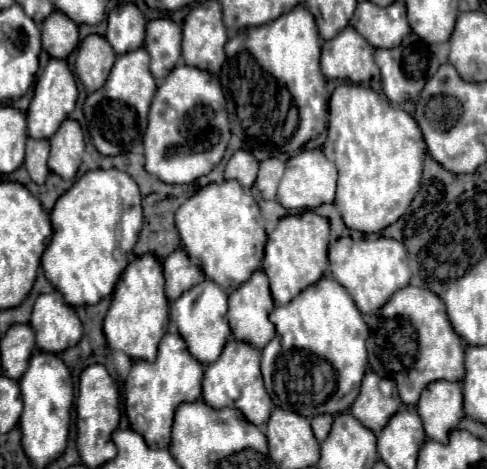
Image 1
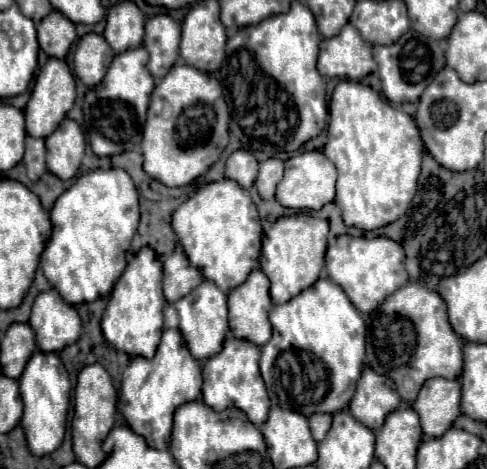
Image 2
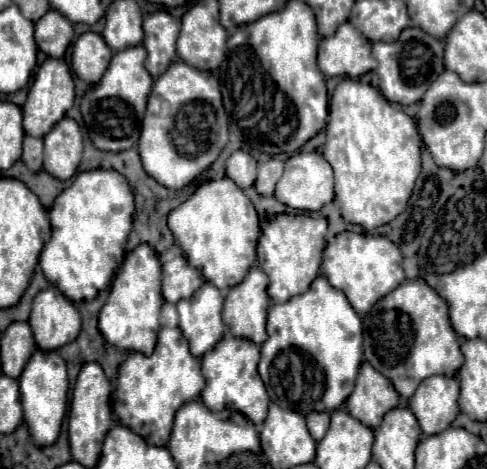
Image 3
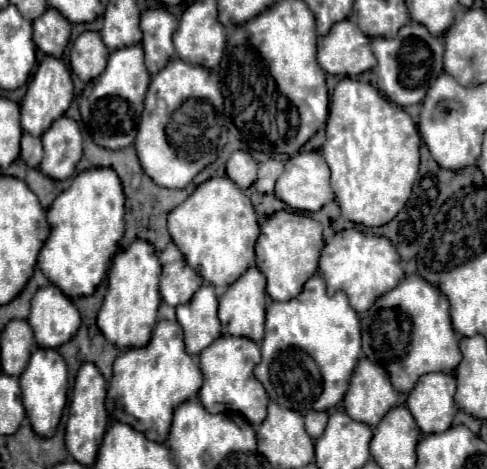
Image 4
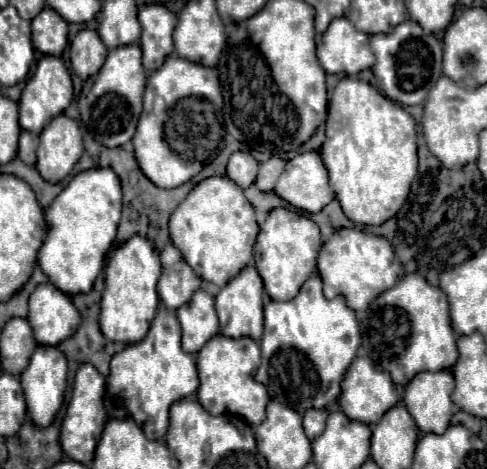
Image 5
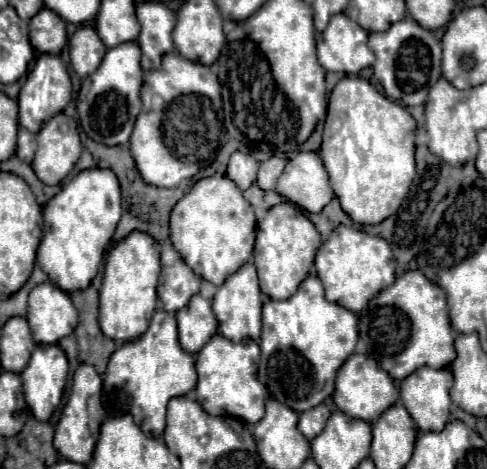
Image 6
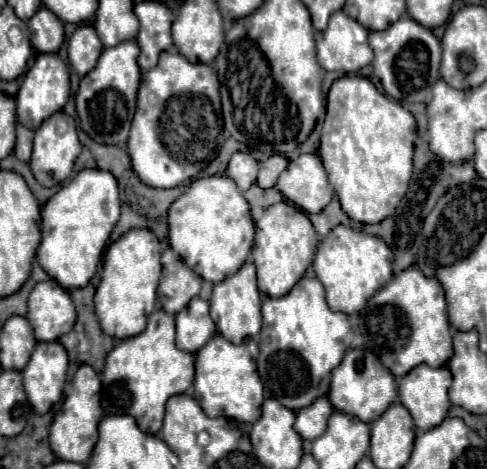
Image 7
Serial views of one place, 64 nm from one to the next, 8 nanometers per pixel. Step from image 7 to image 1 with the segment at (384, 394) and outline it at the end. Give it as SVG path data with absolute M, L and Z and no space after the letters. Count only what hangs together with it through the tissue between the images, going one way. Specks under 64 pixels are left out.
M368 372L350 412L378 436L384 424L388 424L388 420L400 410L400 404L398 396L384 396L380 390L380 378L374 372Z

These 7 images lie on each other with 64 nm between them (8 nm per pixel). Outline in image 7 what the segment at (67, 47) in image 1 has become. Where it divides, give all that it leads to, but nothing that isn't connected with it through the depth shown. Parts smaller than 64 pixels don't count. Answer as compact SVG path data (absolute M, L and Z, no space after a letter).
M40 8L32 20L28 20L30 28L30 44L36 52L58 52L64 42L64 24L48 12L48 8Z

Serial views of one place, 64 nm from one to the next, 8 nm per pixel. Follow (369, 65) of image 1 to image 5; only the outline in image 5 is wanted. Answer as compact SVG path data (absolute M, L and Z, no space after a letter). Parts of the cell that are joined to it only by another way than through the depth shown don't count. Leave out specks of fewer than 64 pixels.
M348 18L332 20L320 38L318 62L328 74L356 76L358 72L372 68L374 54L368 46L368 34L364 36L364 32L360 32Z

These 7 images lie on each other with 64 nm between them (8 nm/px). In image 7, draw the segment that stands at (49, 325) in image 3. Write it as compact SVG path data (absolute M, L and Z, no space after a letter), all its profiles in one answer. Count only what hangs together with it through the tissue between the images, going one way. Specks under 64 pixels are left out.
M46 280L46 282L38 282L34 286L34 290L30 292L26 318L32 324L34 336L38 342L52 342L52 340L58 340L62 334L68 334L72 330L72 326L76 322L76 308L72 304L68 290L64 290L54 280Z

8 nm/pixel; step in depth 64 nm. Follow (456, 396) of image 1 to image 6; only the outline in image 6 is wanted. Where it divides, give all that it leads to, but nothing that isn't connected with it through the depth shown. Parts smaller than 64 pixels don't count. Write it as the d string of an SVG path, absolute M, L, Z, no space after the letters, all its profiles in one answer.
M418 368L402 380L400 400L422 432L440 432L450 418L452 372Z

